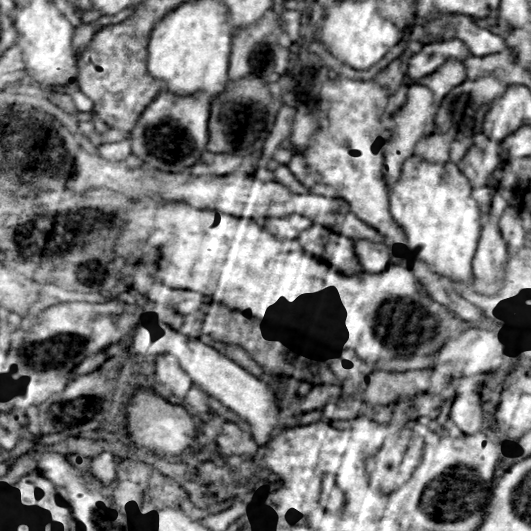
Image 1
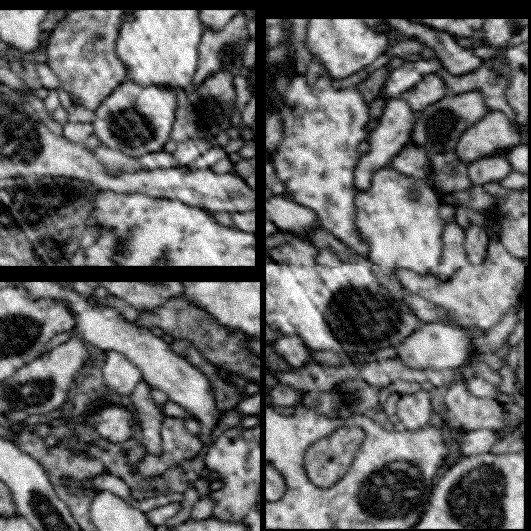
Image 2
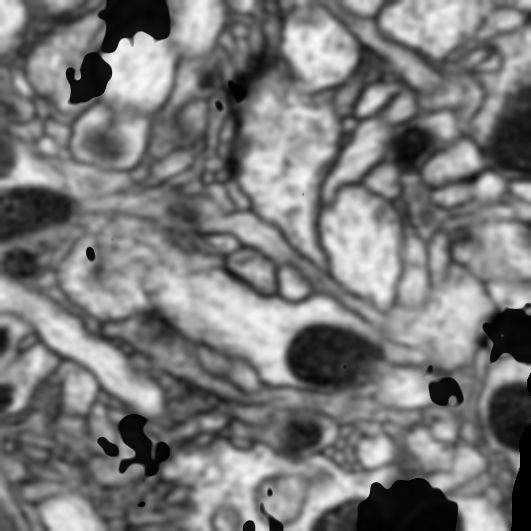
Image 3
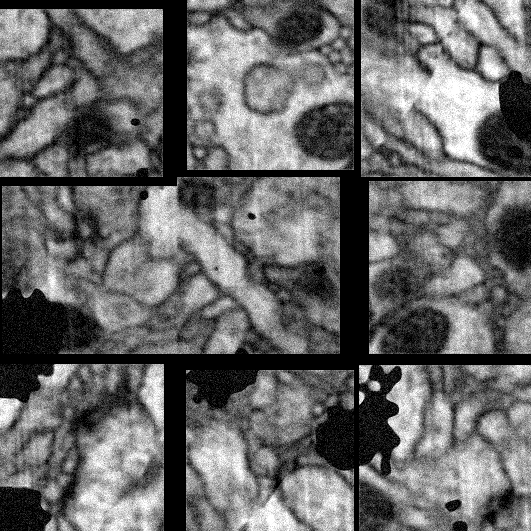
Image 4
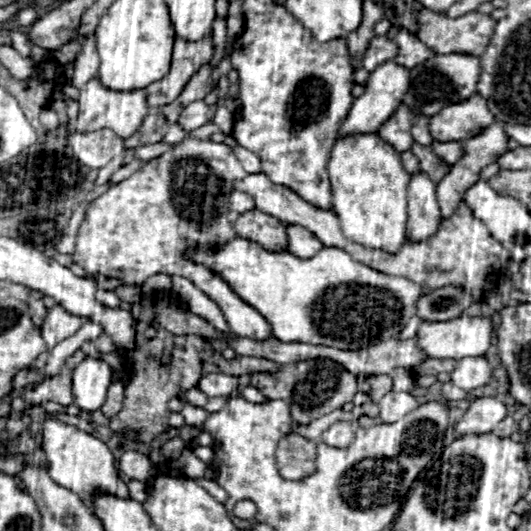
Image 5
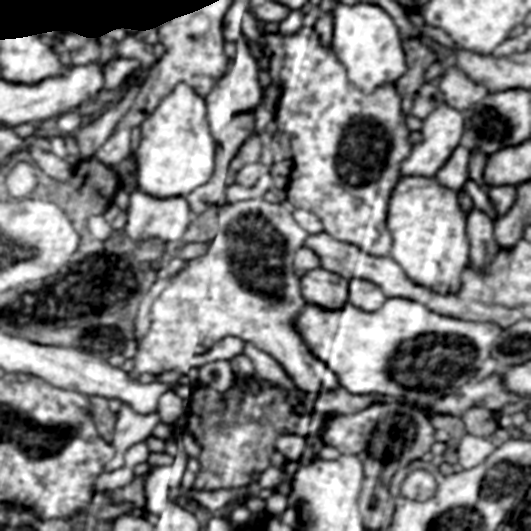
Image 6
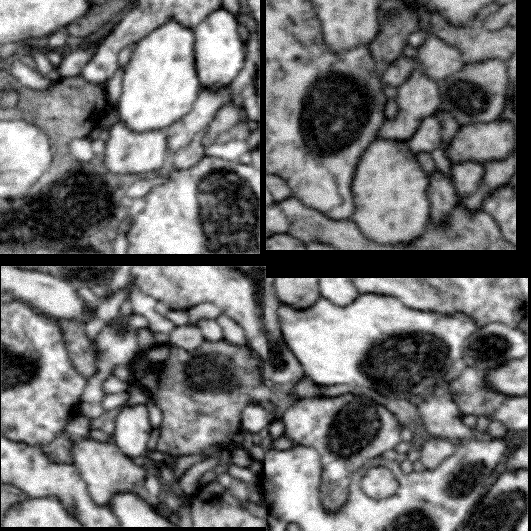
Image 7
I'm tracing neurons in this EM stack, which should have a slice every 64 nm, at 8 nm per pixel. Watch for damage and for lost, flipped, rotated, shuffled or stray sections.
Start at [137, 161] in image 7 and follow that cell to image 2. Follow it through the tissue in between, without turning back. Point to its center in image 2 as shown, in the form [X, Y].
[137, 121]

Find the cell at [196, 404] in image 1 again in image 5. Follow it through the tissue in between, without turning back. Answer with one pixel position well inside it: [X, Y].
[116, 392]

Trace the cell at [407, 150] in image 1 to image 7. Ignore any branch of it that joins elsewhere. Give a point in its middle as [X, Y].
[419, 97]

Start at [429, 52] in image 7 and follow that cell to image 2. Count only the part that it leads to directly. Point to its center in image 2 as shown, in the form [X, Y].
[432, 90]

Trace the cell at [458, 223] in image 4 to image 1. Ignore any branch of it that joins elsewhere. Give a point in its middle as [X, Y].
[525, 385]

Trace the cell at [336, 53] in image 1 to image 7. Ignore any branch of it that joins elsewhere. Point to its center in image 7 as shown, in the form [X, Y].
[345, 1]

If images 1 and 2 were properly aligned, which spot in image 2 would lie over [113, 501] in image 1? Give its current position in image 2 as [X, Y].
[53, 487]

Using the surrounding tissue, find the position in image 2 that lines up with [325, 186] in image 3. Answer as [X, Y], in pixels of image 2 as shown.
[359, 169]

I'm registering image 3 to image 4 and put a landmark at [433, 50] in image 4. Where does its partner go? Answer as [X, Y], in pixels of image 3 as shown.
[239, 257]

